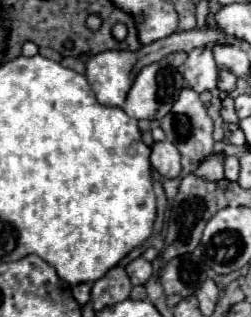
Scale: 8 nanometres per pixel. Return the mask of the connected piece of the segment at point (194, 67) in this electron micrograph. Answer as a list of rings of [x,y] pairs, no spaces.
[[[197,47],[189,53],[189,59],[185,61],[183,69],[183,77],[187,79],[187,83],[197,91],[213,91],[217,87],[217,75],[219,75],[219,67],[213,59],[213,53],[209,47]]]

